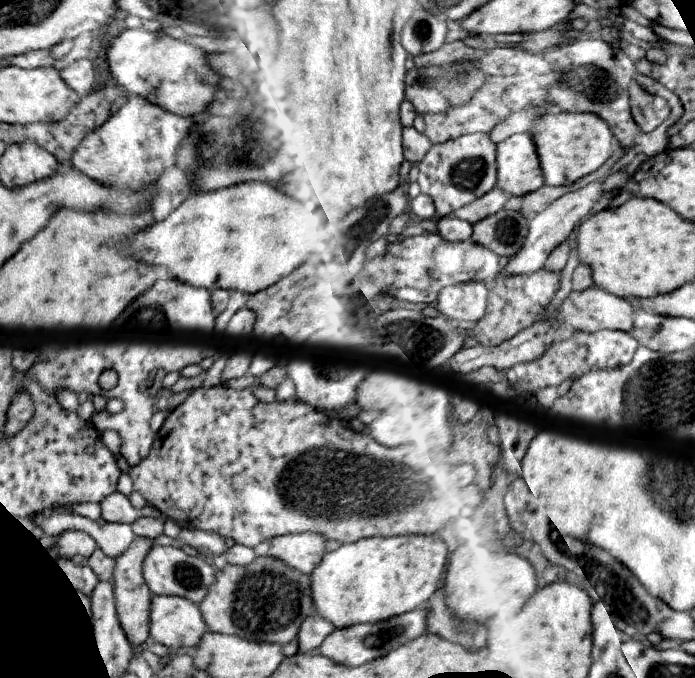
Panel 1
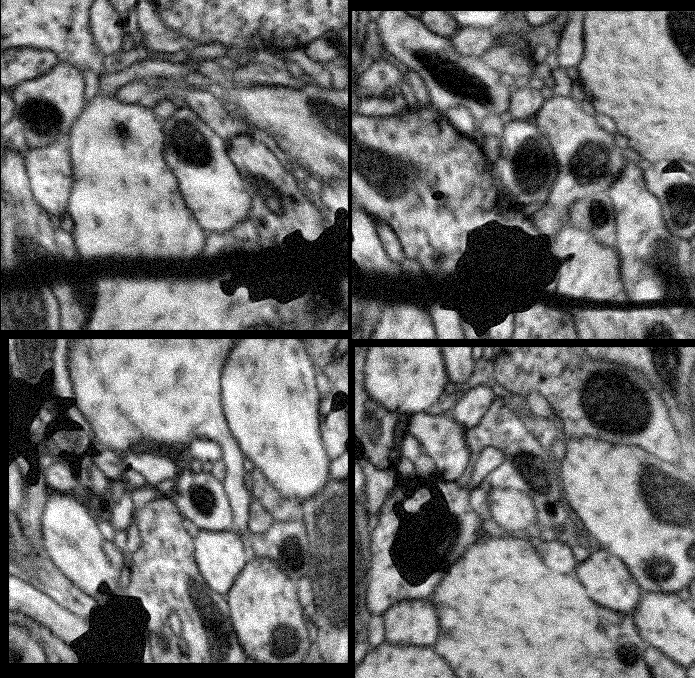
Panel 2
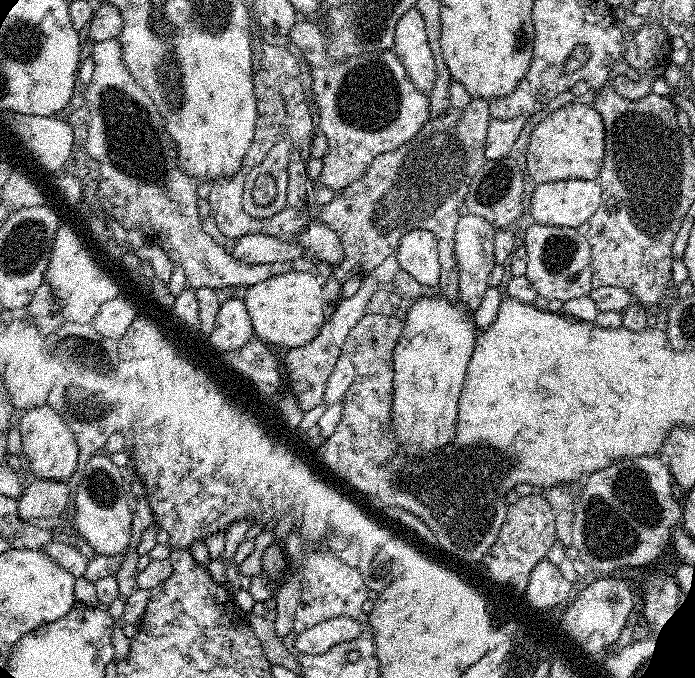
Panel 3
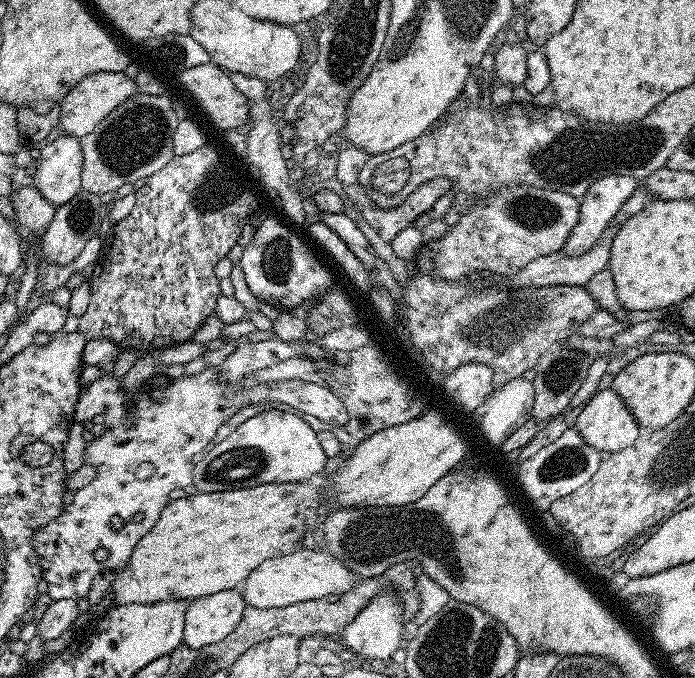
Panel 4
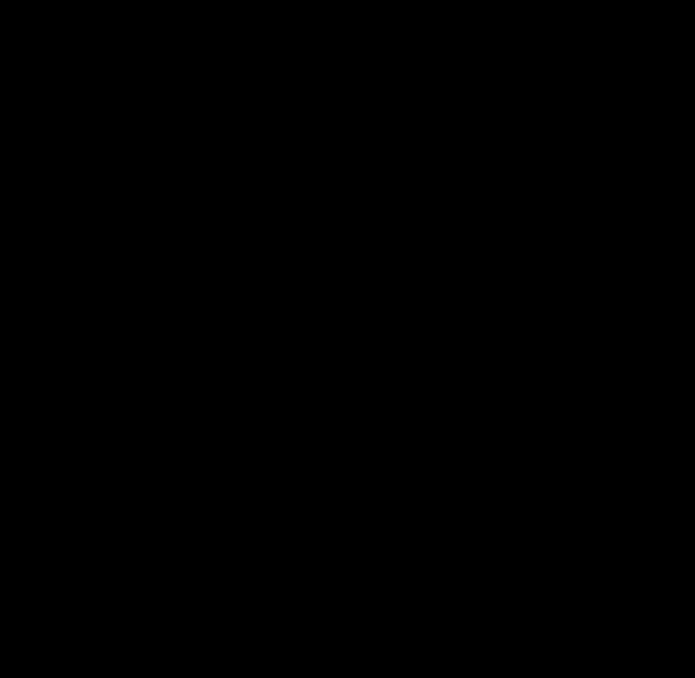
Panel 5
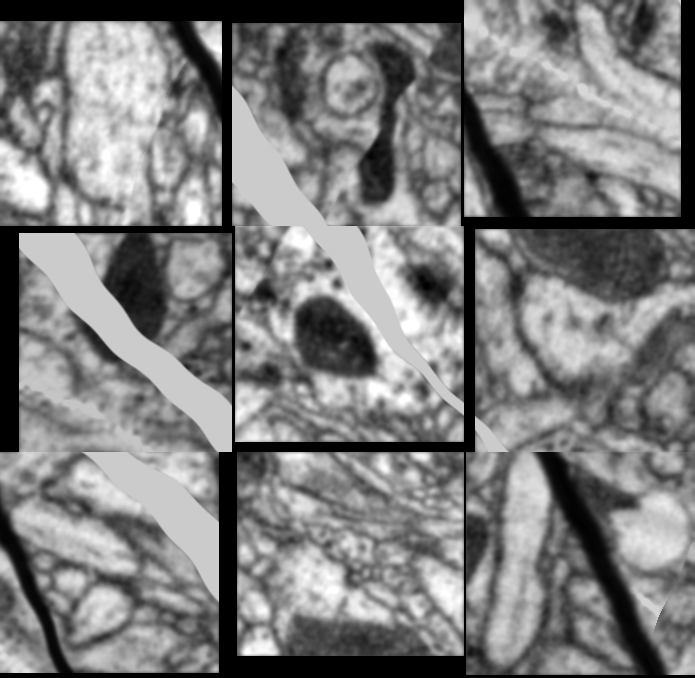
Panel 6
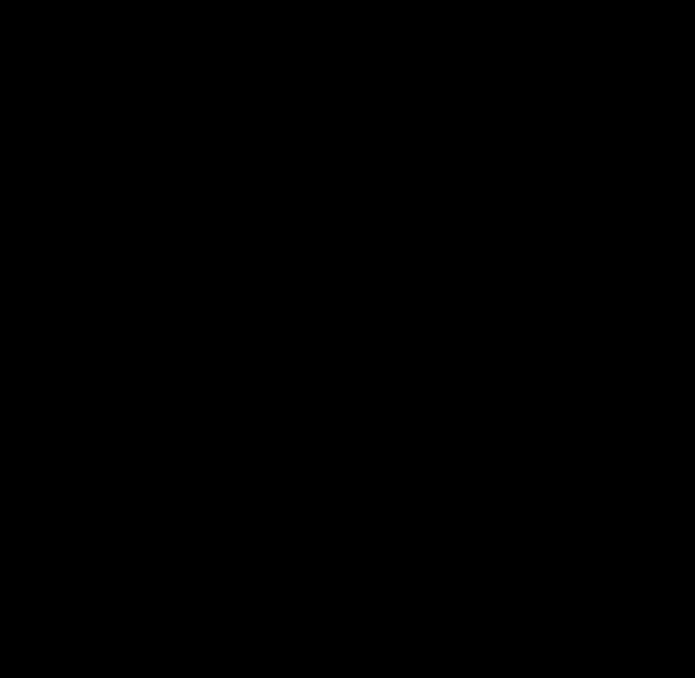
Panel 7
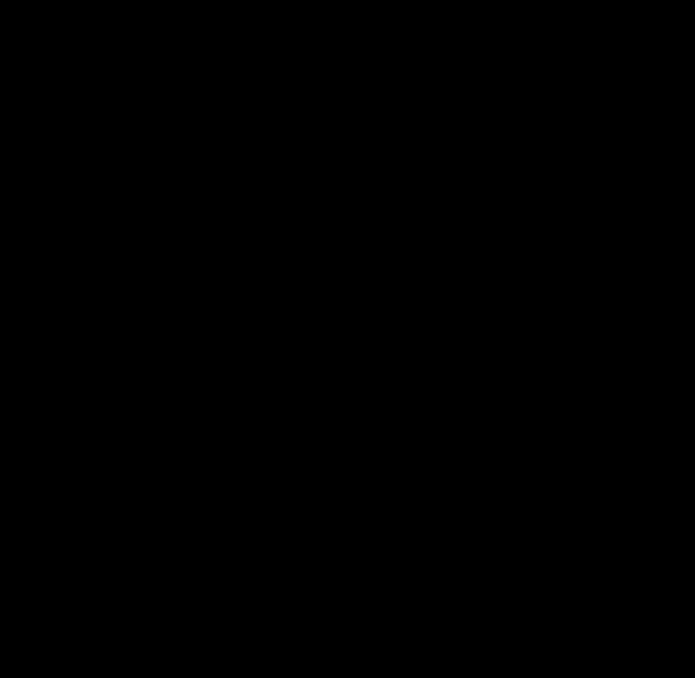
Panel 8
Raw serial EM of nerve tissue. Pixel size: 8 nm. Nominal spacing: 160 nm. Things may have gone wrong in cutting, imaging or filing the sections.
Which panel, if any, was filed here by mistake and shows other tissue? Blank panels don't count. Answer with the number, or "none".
6

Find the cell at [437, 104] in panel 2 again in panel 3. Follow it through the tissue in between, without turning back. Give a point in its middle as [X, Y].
[101, 512]

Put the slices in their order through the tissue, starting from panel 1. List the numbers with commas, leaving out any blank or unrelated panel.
1, 4, 3, 2

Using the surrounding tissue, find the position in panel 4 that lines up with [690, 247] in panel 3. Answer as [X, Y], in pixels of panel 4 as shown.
[640, 546]

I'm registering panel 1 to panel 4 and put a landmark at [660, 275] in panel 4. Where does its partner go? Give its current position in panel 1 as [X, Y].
[630, 232]

